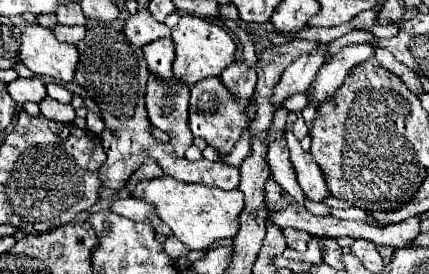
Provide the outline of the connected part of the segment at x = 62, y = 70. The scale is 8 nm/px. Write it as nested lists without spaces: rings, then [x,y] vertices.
[[[29,25],[21,33],[21,61],[39,77],[51,77],[61,83],[73,81],[79,51],[71,43],[57,41],[55,33],[41,25]]]

